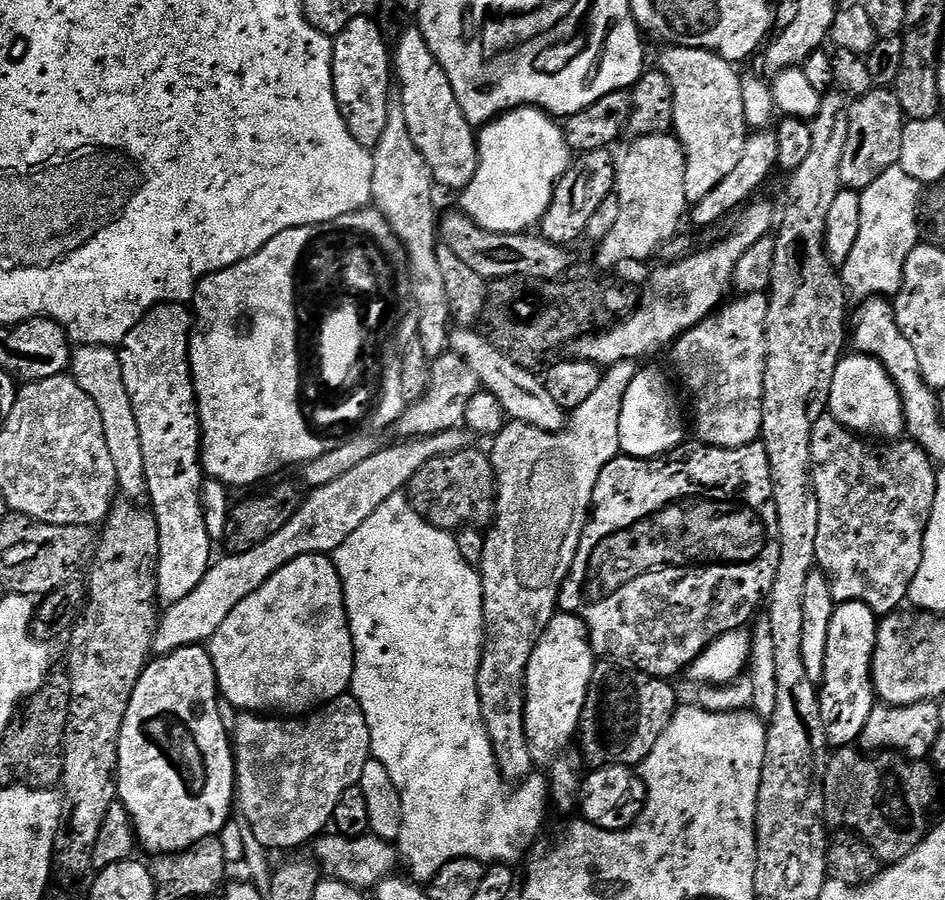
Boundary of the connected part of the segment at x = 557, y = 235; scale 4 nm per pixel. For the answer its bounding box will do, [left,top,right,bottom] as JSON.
[542,148,618,246]

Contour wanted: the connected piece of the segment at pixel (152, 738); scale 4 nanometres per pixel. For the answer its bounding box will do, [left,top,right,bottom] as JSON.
[118,646,238,854]

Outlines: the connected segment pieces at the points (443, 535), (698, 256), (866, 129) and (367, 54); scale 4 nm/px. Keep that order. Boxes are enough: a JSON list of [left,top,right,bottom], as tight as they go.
[[334,493,550,882],[570,200,778,366],[840,86,906,190],[332,14,394,150]]

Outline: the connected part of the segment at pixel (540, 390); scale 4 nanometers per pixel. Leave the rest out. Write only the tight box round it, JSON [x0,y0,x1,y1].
[450,326,566,432]

